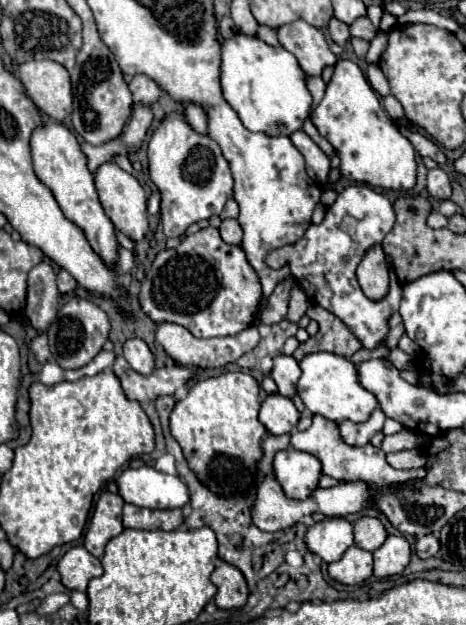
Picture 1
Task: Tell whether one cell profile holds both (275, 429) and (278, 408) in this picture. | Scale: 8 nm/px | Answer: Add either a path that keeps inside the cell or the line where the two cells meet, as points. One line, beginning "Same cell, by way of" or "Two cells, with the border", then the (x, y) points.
Same cell, by way of (276, 419)

